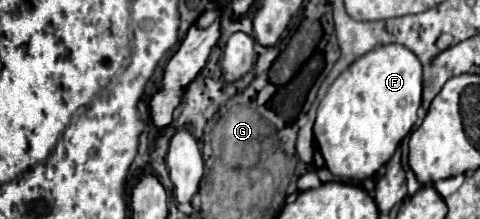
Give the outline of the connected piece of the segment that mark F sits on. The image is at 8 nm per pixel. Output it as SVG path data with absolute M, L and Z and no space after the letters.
M384 44L376 46L368 54L354 60L328 88L324 100L318 106L318 116L314 124L314 138L318 148L326 160L326 168L340 178L364 180L378 172L384 166L396 146L402 142L404 136L410 134L422 100L422 64L412 50L402 44Z

